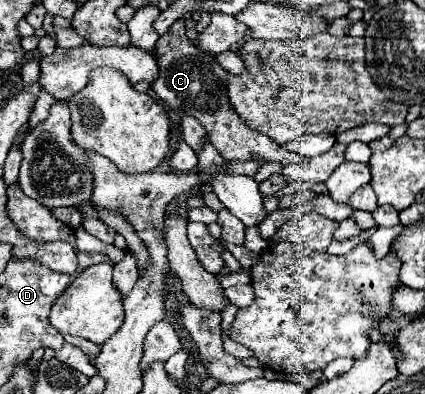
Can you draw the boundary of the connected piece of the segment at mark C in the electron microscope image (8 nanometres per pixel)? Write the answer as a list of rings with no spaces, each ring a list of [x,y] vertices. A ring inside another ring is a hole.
[[[176,19],[176,23],[158,39],[156,47],[154,47],[154,55],[158,57],[158,65],[160,65],[160,77],[156,79],[156,83],[152,85],[156,97],[160,97],[164,103],[170,105],[172,111],[176,109],[182,109],[186,111],[188,115],[196,117],[200,121],[200,125],[206,129],[206,135],[210,139],[210,143],[218,149],[218,153],[226,159],[226,161],[246,161],[246,159],[260,159],[260,163],[280,163],[282,167],[286,165],[292,165],[292,163],[302,163],[302,157],[296,155],[296,153],[290,153],[288,149],[272,143],[266,135],[260,135],[256,131],[250,131],[242,119],[232,111],[230,103],[228,103],[228,97],[224,95],[226,91],[226,71],[216,63],[216,57],[214,55],[204,55],[200,49],[196,49],[192,45],[192,41],[188,39],[186,35],[186,23],[184,19]]]

